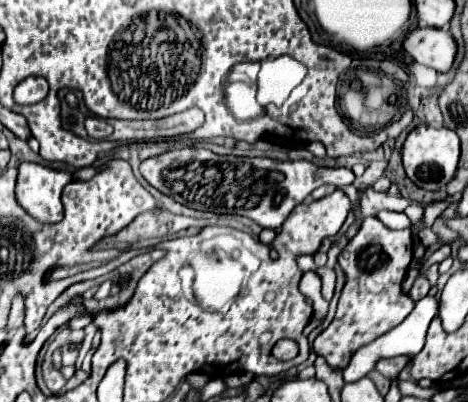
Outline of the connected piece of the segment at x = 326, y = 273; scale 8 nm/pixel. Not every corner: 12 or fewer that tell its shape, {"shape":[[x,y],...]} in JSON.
{"shape":[[321,268],[323,298],[331,300],[335,290],[335,270]]}

